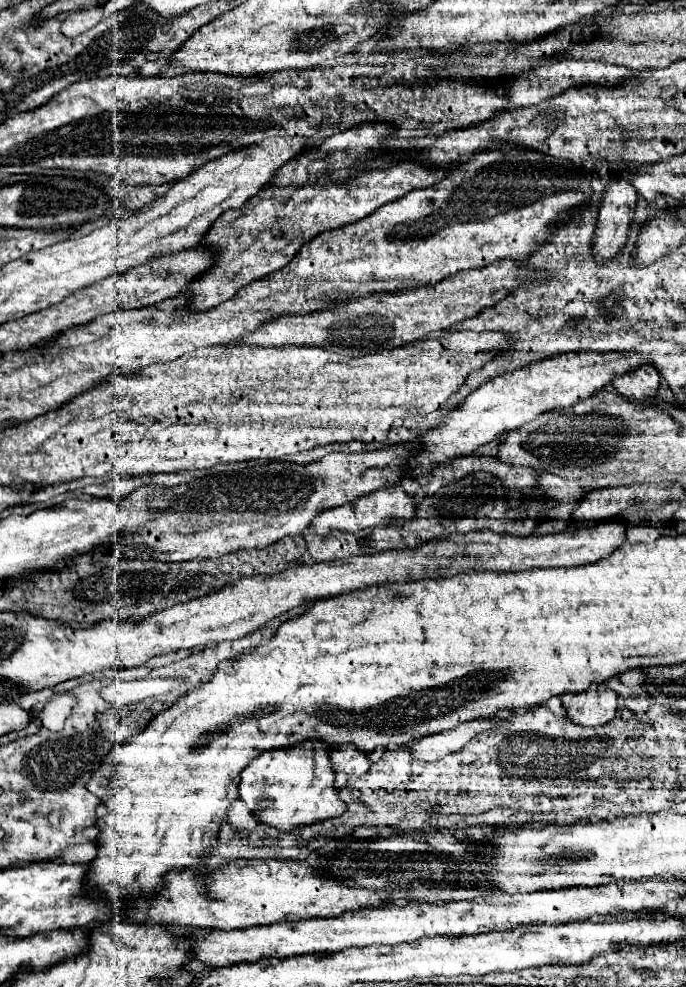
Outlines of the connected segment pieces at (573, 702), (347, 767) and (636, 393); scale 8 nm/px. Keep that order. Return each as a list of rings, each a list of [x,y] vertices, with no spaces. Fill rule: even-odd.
[[[590,689],[586,693],[564,695],[566,717],[582,727],[598,727],[614,719],[616,693],[612,689]]]
[[[342,745],[342,747],[334,749],[330,753],[330,761],[332,761],[334,771],[342,771],[342,773],[348,773],[348,775],[358,775],[358,777],[364,775],[372,765],[372,761],[368,759],[368,753],[360,751],[354,745]]]
[[[640,365],[638,369],[634,369],[630,373],[614,377],[612,389],[624,397],[646,399],[646,397],[656,395],[658,381],[660,381],[660,375],[654,369],[654,365]]]

